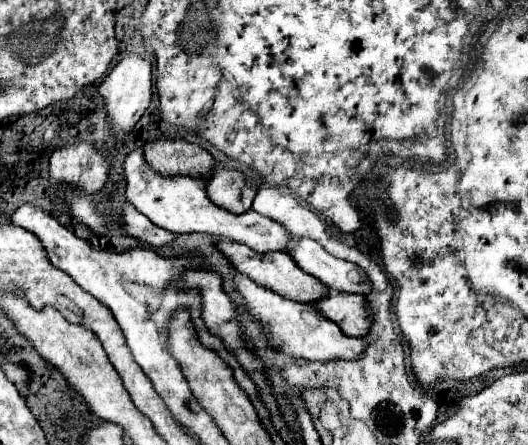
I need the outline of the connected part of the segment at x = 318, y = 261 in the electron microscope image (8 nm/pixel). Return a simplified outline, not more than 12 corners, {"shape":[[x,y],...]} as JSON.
{"shape":[[292,235],[286,253],[332,291],[362,295],[370,281],[358,265],[314,239]]}

